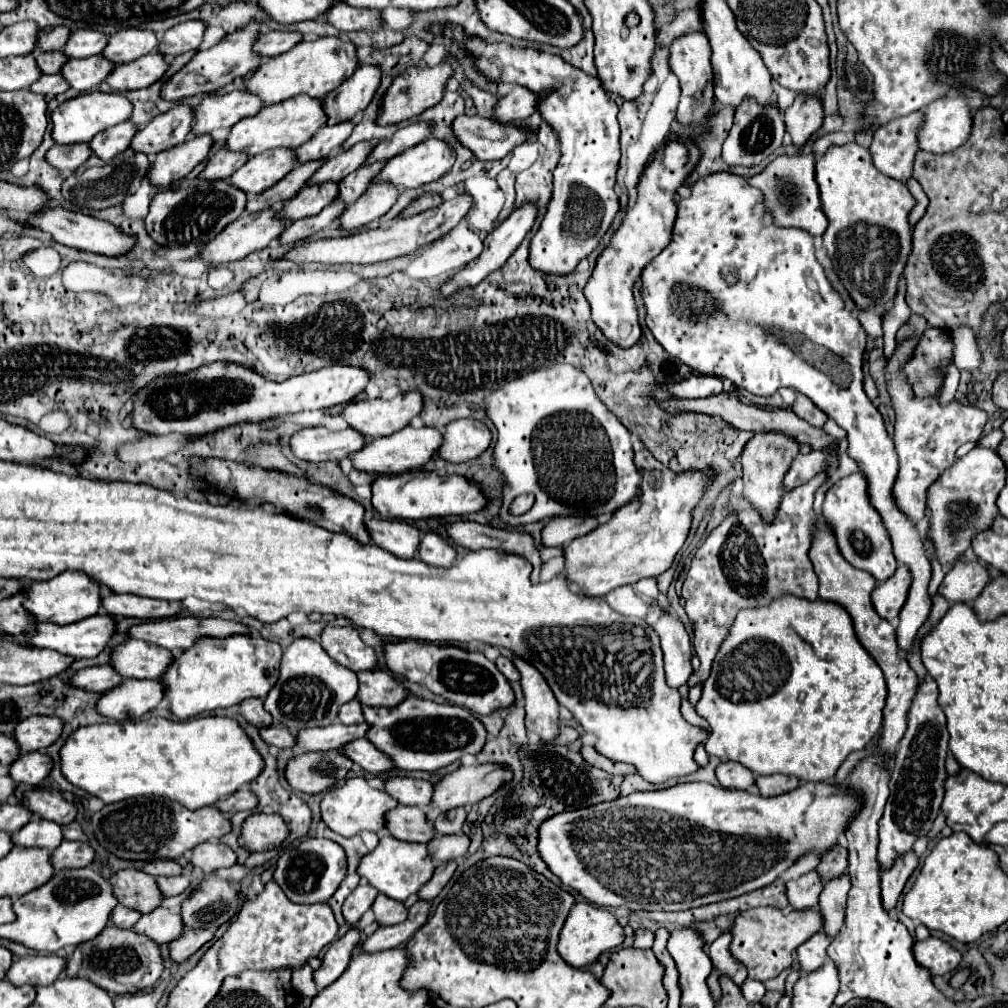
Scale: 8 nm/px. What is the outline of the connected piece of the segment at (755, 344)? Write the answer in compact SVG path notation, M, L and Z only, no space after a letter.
M727 172L711 174L709 178L695 182L691 196L681 198L677 208L677 220L669 246L641 272L641 296L647 308L647 326L651 334L673 358L681 360L695 372L713 374L719 378L725 376L735 386L741 386L757 396L771 396L783 386L793 388L811 398L815 406L819 406L829 418L847 430L847 454L857 462L859 472L867 480L869 502L883 518L897 562L903 562L911 570L913 584L895 630L899 650L911 652L915 636L931 612L931 598L927 594L931 564L917 526L893 500L897 454L893 440L885 432L881 414L863 392L861 366L867 338L859 320L827 282L815 258L813 238L805 234L805 230L775 226L771 214L765 210L762 192L753 190L745 178Z

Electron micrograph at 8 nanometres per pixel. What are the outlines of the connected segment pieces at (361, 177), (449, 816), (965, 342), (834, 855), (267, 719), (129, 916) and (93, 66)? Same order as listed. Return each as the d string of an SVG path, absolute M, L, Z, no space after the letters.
M387 162L365 164L357 168L355 172L351 172L349 176L345 176L339 182L339 200L343 200L345 204L353 204L367 190L367 186L375 180L375 176L385 168L385 164Z
M453 808L445 814L439 814L435 820L435 832L437 834L459 834L463 828L463 822L467 818L465 808Z
M957 328L953 330L955 340L955 366L959 370L979 370L983 364L981 354L977 354L977 342L969 328Z
M839 844L833 846L833 850L829 850L827 854L823 854L821 864L815 868L815 872L819 872L823 880L837 878L845 874L845 870L847 870L847 850Z
M249 698L247 702L241 702L241 714L257 728L267 728L273 724L273 716L269 716L269 712L263 708L261 698Z
M119 904L119 906L113 910L111 922L113 922L115 926L121 926L121 928L133 928L139 918L141 918L141 914L139 914L137 910L131 910L131 908L125 908L125 906Z
M97 54L97 56L89 56L89 58L69 60L61 68L61 76L77 92L89 92L91 88L101 84L109 76L111 70L113 70L113 62L109 62L103 54Z

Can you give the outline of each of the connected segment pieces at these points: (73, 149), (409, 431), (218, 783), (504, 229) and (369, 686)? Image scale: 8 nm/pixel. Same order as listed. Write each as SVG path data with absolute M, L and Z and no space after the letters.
M55 144L49 154L45 156L49 160L51 166L55 166L61 172L71 172L77 170L87 158L91 156L91 148L89 144L73 144L73 146L61 146Z
M403 428L397 434L391 434L389 438L377 438L373 442L369 442L369 446L365 446L365 450L359 450L357 454L349 456L349 460L353 462L353 468L357 470L365 470L365 472L375 472L375 474L401 474L413 468L419 468L423 464L427 464L429 460L433 460L433 456L437 454L437 450L443 444L443 432L437 428Z
M219 716L185 722L147 718L93 724L75 730L61 748L63 776L105 804L153 794L173 798L189 810L199 810L253 782L263 768L265 760L239 722Z
M525 202L523 206L515 208L507 220L503 220L493 232L487 234L487 238L485 238L485 242L483 242L485 248L483 248L481 256L475 258L467 268L463 268L461 272L457 272L447 284L443 284L439 294L441 294L441 296L449 296L449 294L453 294L453 292L457 292L457 290L461 290L461 288L465 288L465 286L475 286L475 284L479 284L485 276L489 276L493 270L497 270L501 264L505 264L505 260L513 254L513 250L517 250L517 246L521 244L521 240L525 238L525 234L533 228L535 218L537 218L537 206L535 206L533 202Z
M367 670L357 674L359 676L359 694L363 706L397 706L405 698L409 698L409 690L399 682L391 672L385 670Z

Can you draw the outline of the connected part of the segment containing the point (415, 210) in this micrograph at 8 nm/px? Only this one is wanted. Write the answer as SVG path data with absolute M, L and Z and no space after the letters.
M423 194L423 196L419 196L417 200L413 200L413 202L399 214L399 218L411 218L411 216L417 216L417 214L421 214L421 212L425 212L425 210L437 208L441 202L443 202L441 194Z

